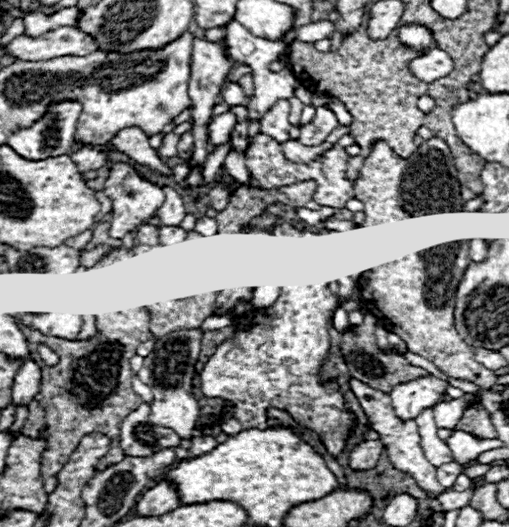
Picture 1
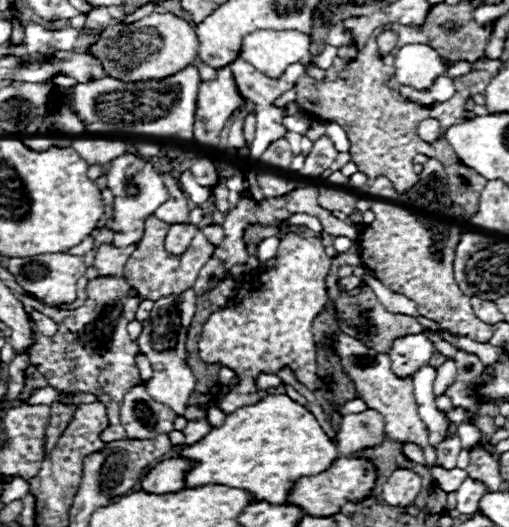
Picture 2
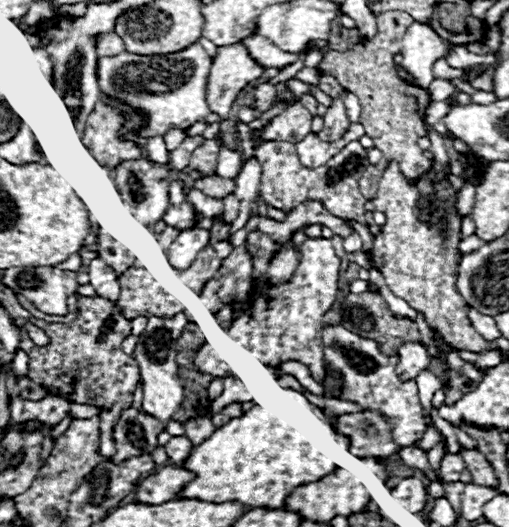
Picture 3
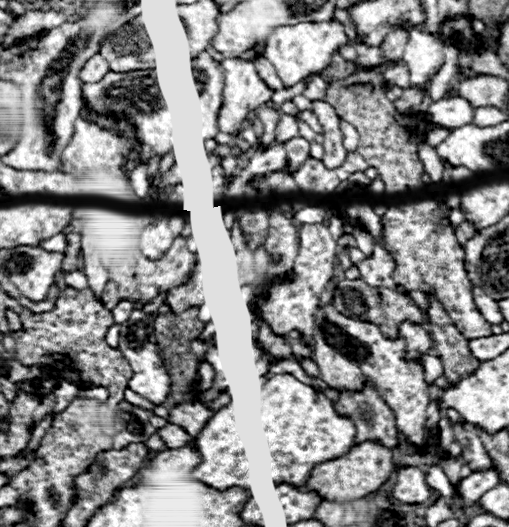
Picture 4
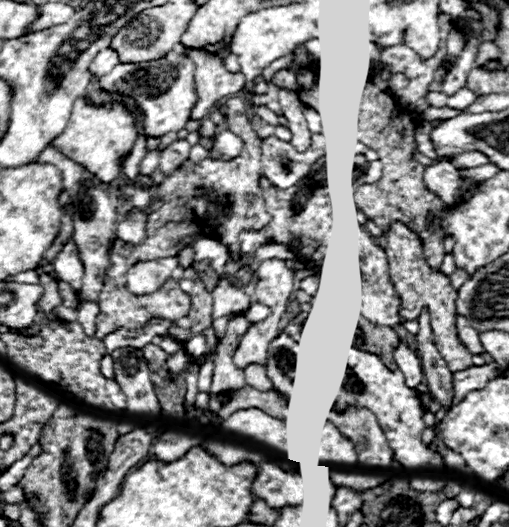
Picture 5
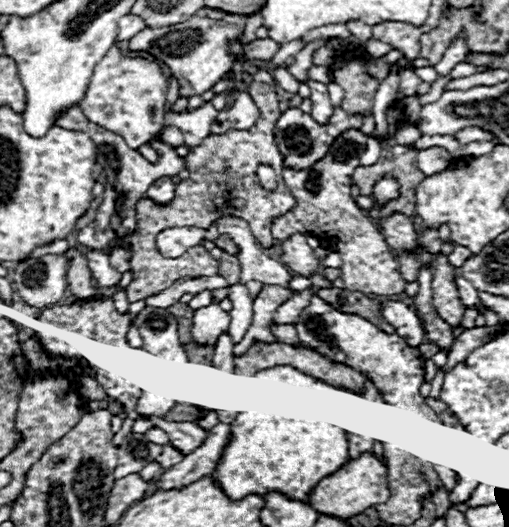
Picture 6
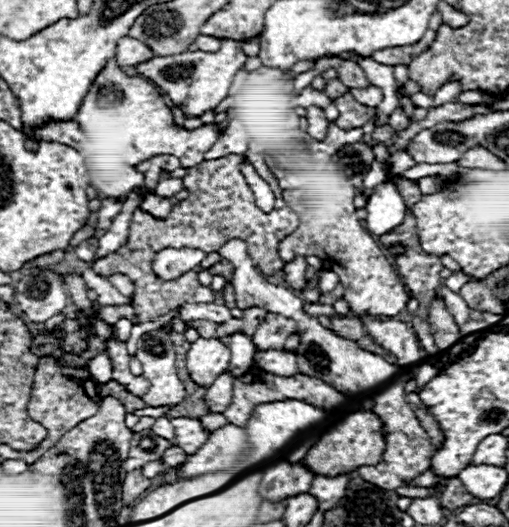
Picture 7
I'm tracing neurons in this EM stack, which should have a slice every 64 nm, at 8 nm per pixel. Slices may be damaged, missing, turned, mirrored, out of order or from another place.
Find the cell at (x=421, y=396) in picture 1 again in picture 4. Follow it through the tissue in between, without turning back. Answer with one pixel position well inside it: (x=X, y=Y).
(x=419, y=341)

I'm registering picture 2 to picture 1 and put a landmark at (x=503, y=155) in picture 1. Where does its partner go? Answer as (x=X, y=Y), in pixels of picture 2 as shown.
(x=503, y=175)

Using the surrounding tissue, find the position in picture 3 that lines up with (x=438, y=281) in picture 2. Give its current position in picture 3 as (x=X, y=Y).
(x=442, y=295)

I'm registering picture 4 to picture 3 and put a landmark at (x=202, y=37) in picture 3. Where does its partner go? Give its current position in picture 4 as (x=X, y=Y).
(x=215, y=49)

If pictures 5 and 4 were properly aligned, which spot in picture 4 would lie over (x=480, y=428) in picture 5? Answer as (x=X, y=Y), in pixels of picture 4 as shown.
(x=486, y=391)

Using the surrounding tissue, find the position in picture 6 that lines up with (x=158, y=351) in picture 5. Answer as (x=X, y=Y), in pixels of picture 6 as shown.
(x=190, y=309)

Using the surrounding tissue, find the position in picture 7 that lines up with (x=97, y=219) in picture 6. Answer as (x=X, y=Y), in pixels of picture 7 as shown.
(x=97, y=236)

